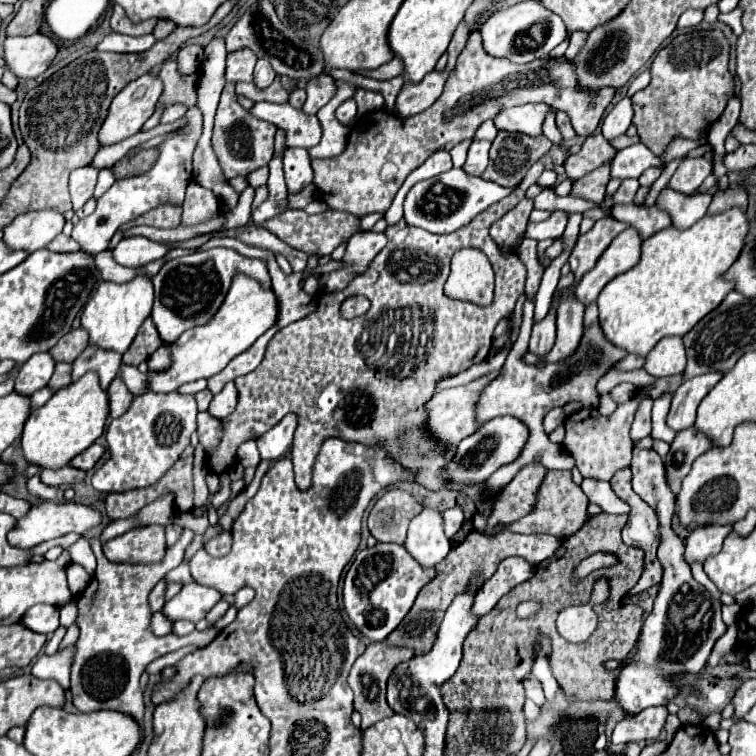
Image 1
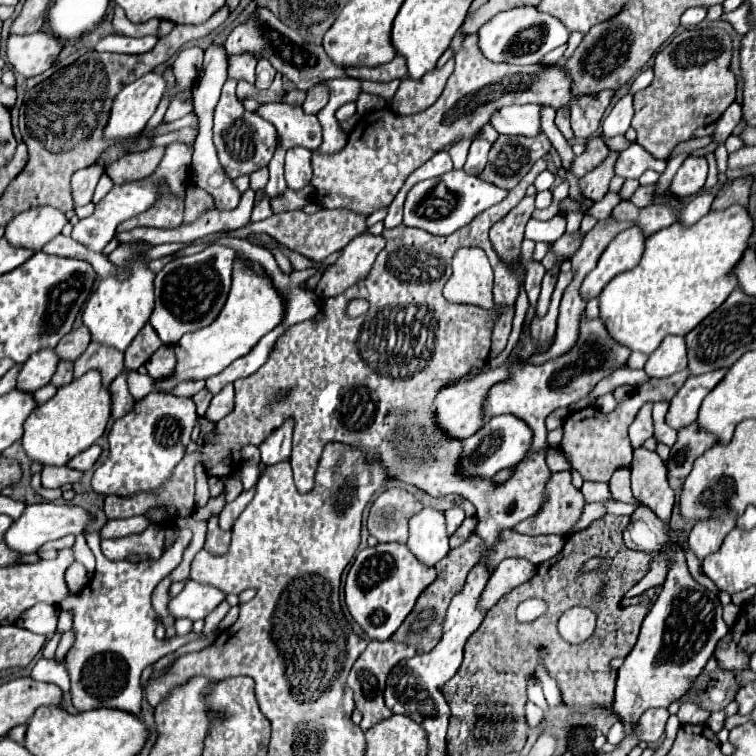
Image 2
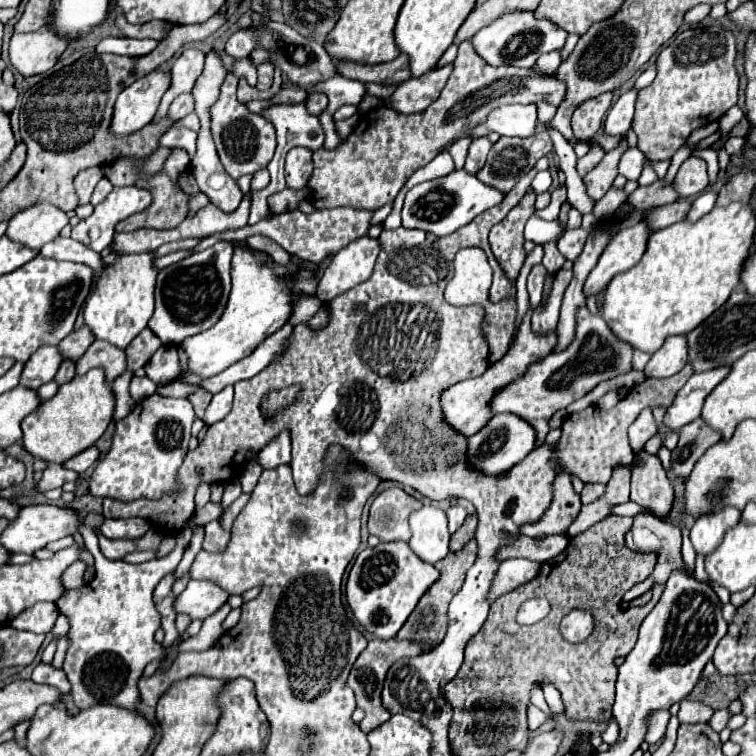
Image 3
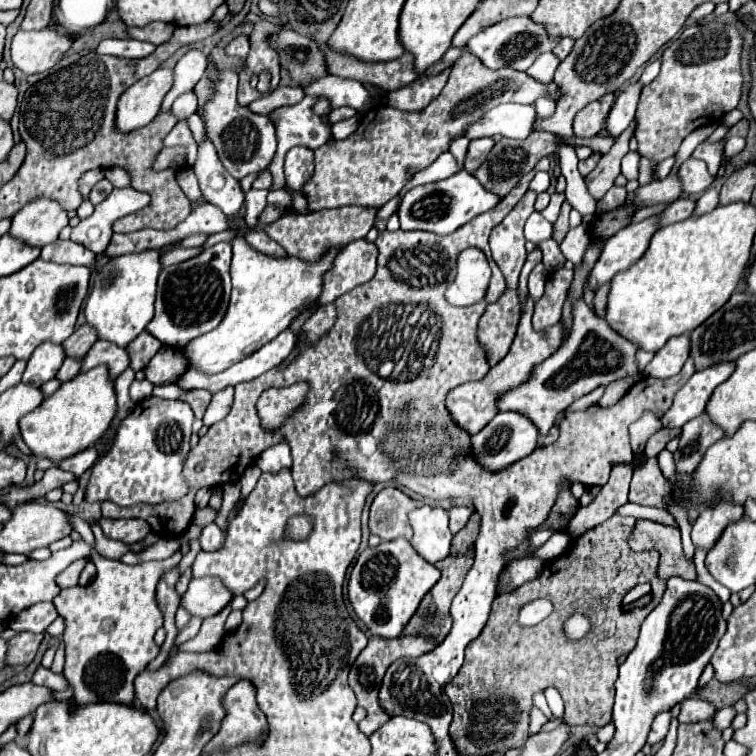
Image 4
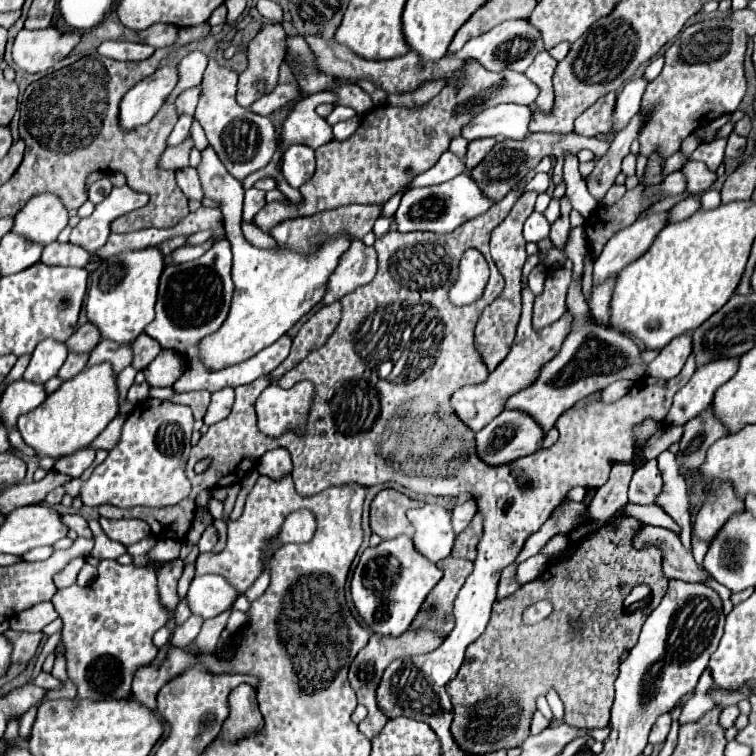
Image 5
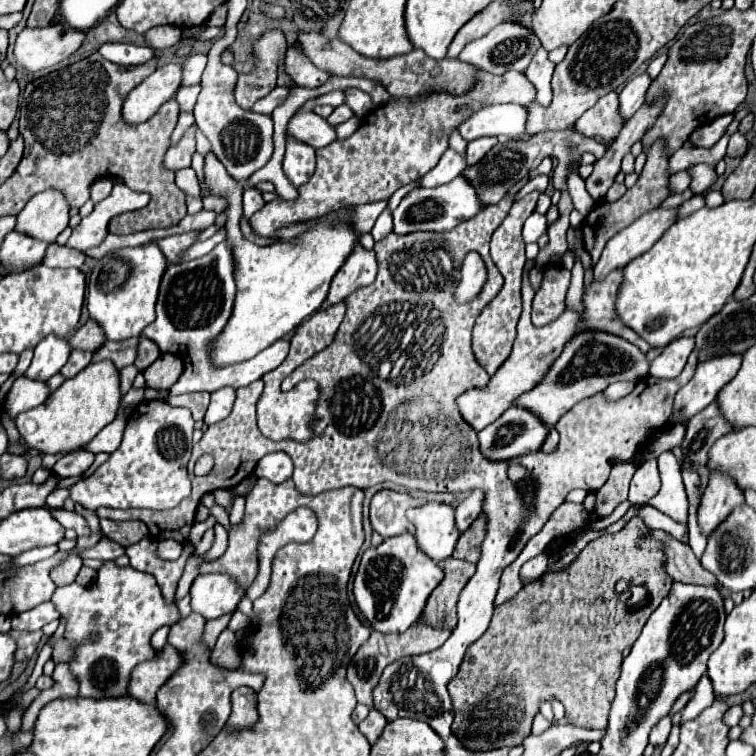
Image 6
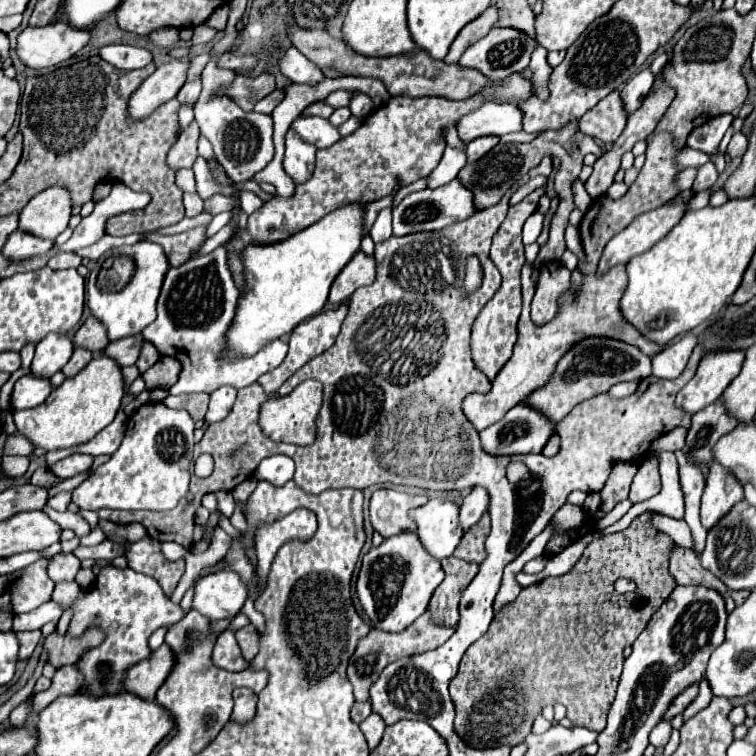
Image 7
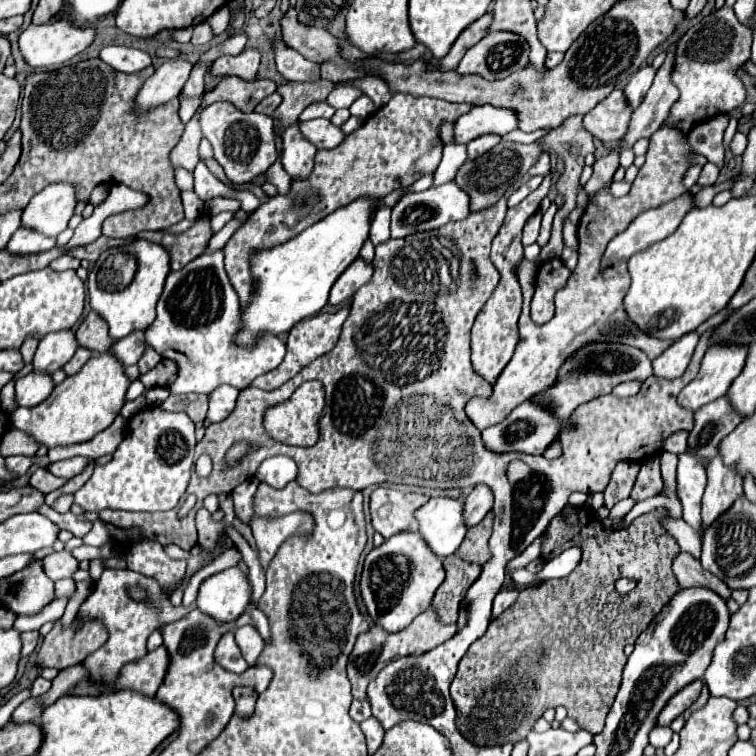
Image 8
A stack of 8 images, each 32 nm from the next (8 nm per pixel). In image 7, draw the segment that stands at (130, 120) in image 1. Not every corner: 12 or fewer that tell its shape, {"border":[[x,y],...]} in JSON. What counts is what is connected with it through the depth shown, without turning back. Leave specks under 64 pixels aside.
{"border":[[188,62],[156,68],[130,96],[128,116],[144,120],[174,98],[186,82]]}

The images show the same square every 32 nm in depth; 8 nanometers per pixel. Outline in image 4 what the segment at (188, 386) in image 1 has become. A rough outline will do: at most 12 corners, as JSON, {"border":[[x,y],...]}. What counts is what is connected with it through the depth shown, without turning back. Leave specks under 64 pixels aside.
{"border":[[176,383],[155,386],[152,394],[178,399],[186,392]]}

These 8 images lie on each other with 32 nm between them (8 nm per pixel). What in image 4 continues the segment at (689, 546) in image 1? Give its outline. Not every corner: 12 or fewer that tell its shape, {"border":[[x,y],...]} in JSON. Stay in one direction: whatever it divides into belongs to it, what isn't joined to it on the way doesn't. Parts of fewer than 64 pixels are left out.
{"border":[[720,502],[696,518],[692,542],[706,552],[742,506]]}

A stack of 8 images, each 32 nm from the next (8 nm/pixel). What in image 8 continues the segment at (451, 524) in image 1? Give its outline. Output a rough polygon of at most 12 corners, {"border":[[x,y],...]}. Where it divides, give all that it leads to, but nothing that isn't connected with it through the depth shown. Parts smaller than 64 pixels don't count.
{"border":[[482,484],[464,500],[464,526],[476,526],[492,508]]}

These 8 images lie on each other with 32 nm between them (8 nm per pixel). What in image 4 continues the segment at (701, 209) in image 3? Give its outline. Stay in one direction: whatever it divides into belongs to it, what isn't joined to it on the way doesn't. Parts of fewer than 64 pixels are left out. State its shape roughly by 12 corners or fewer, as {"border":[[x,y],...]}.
{"border":[[708,188],[698,200],[692,216],[702,216],[718,206],[718,192]]}

